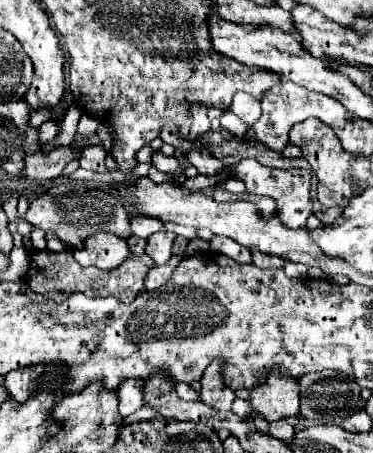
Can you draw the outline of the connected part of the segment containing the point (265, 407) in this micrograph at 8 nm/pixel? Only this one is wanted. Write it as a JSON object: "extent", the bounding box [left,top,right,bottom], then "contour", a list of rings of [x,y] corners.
{"extent":[250,374,300,422],"contour":[[[288,374],[268,376],[266,386],[258,386],[252,390],[250,402],[252,402],[252,412],[250,412],[252,418],[256,414],[262,414],[270,422],[270,420],[298,416],[300,384],[296,378],[292,378]]]}

